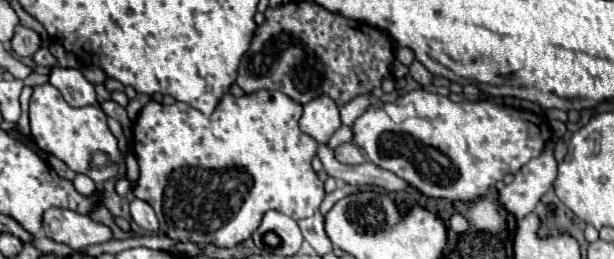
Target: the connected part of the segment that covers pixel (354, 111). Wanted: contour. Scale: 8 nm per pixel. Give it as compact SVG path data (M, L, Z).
M358 95L358 97L354 97L352 101L348 101L346 105L342 105L342 107L340 107L342 123L344 123L344 125L352 125L354 119L360 117L360 115L366 111L368 105L370 105L370 97L368 97L368 95Z

